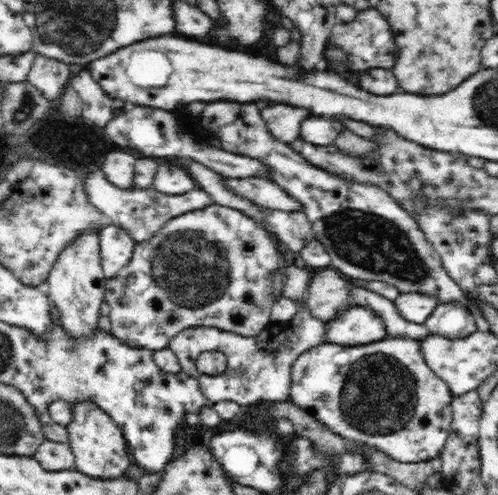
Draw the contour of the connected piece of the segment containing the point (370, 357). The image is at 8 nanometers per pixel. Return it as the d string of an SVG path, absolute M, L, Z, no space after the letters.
M388 335L386 337L386 340L382 339L382 340L379 340L378 342L372 342L372 344L360 345L360 346L342 346L342 345L337 345L332 342L328 342L324 340L318 346L315 346L314 348L311 348L310 350L303 352L292 363L291 373L292 373L291 391L289 392L289 398L290 398L289 401L292 402L294 405L299 406L301 409L304 409L306 412L309 412L310 414L312 414L312 416L316 417L316 420L320 421L322 425L325 425L326 428L330 429L333 433L336 433L338 436L345 438L345 440L348 440L350 444L352 444L352 442L362 442L362 444L368 444L368 447L363 447L363 448L377 449L377 452L386 453L390 458L393 459L393 461L402 462L402 463L410 463L410 464L430 461L430 458L440 456L442 449L445 447L445 444L446 444L446 441L448 440L449 432L451 429L451 424L453 421L452 399L454 396L451 393L451 389L449 388L449 385L447 384L447 382L444 382L444 380L442 380L441 378L438 378L436 376L436 373L434 373L433 370L430 369L429 366L425 364L425 358L421 354L421 341L414 340L406 336L389 336Z

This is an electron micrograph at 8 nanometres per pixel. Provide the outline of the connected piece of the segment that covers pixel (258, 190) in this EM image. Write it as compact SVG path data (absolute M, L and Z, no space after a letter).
M223 178L223 182L229 190L256 203L259 208L303 212L301 202L292 198L286 190L268 178Z

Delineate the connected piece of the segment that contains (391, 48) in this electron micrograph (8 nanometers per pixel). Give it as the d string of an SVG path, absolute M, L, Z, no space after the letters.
M374 8L358 11L355 20L351 22L336 24L329 38L329 44L337 45L342 51L348 53L349 68L352 71L360 72L377 68L390 70L397 60L393 30L390 29L387 18Z

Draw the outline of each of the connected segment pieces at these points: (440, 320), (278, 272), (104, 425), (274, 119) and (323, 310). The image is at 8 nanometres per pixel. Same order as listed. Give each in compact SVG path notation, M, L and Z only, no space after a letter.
M459 302L440 303L426 319L425 325L432 335L447 339L461 339L479 330L475 314Z
M214 202L200 210L187 211L176 219L170 219L164 226L152 234L152 238L147 241L137 243L133 250L132 262L112 278L107 279L105 284L105 301L110 305L110 334L121 339L124 343L135 348L144 348L152 352L169 348L169 342L181 330L188 327L214 327L223 331L230 331L242 337L252 337L260 334L269 326L269 318L272 307L281 296L283 274L286 268L282 254L278 246L268 236L267 229L262 229L255 219L245 215L242 211L232 209L232 207L220 206Z
M81 400L72 404L72 422L67 426L68 446L74 455L75 471L83 472L94 479L117 479L124 476L131 465L127 452L127 442L123 430L113 422L110 415L91 400Z
M282 102L271 103L261 116L269 129L280 142L290 145L301 138L301 123L310 118L311 112L308 109L284 104Z
M324 269L311 278L303 304L314 319L328 324L350 306L350 300L346 279L335 269Z

